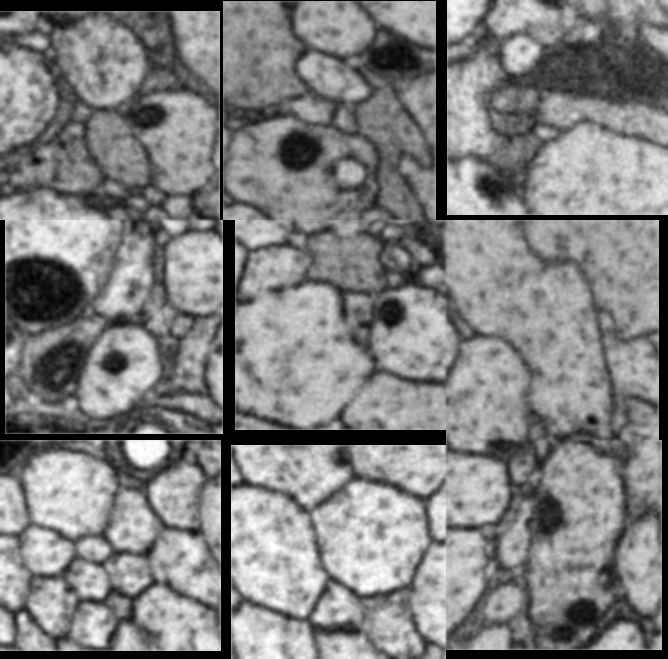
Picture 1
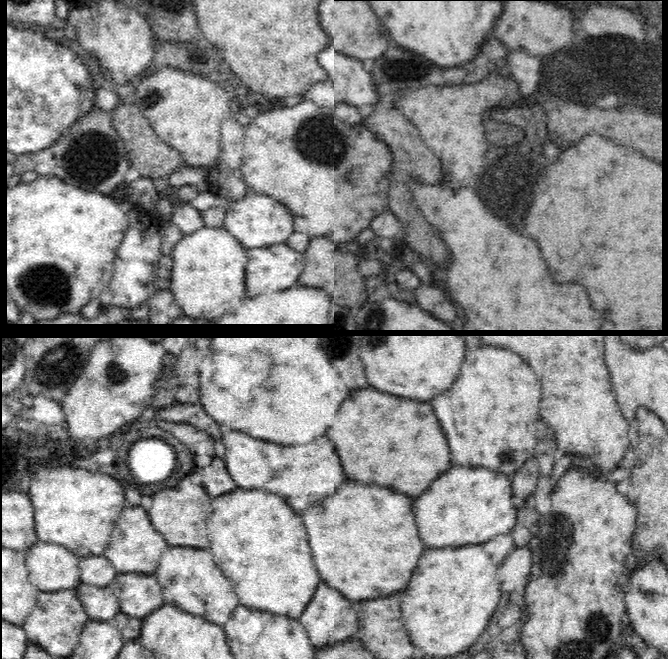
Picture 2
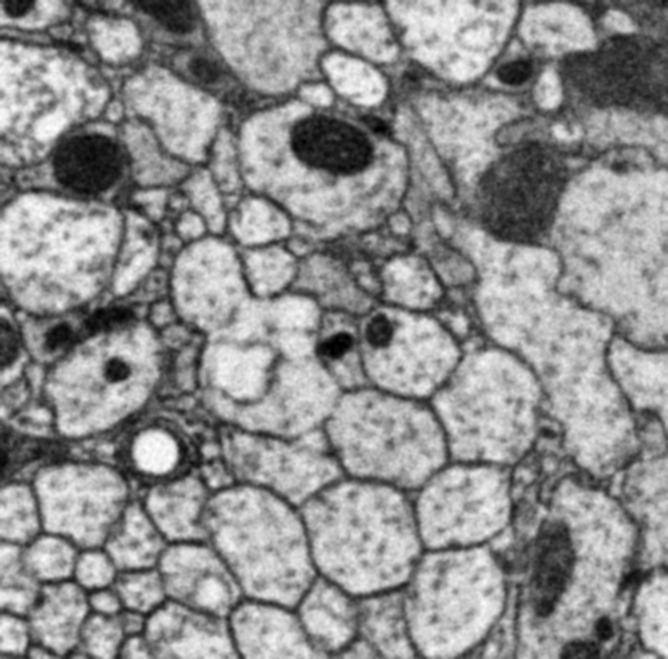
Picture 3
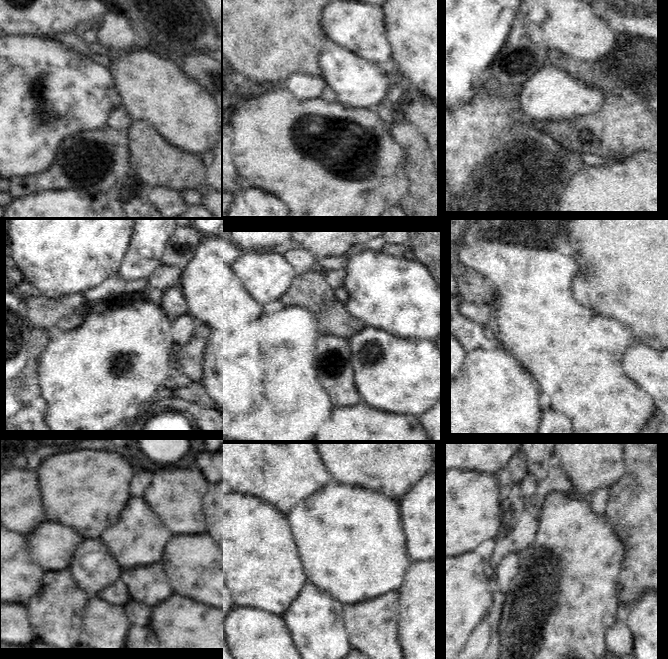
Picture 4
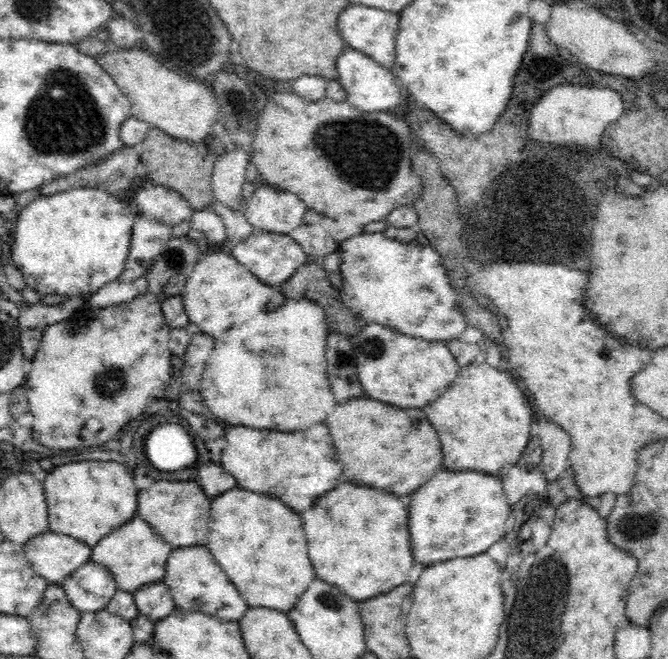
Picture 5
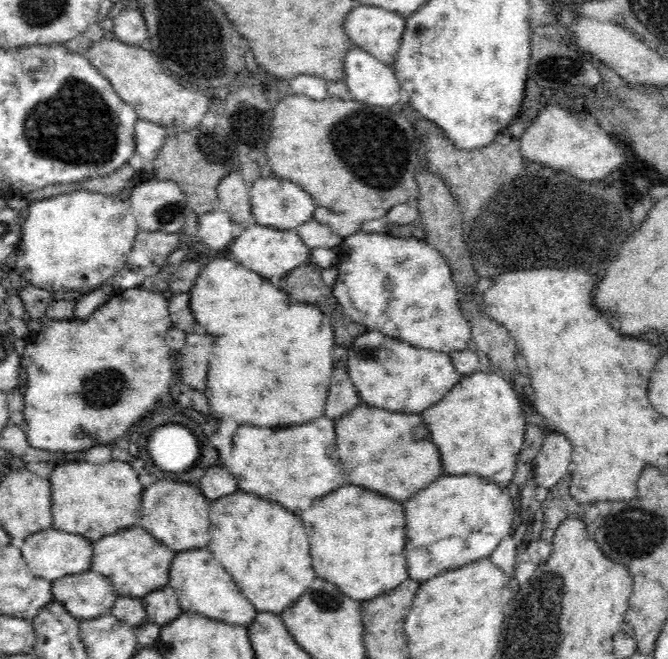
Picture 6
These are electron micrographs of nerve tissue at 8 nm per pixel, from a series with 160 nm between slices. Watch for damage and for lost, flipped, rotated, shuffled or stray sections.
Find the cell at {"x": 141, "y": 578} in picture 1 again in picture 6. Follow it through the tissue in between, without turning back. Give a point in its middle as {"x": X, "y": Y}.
{"x": 161, "y": 608}

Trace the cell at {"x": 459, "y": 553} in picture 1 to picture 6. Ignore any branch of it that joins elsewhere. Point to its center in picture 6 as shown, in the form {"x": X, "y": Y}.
{"x": 455, "y": 625}

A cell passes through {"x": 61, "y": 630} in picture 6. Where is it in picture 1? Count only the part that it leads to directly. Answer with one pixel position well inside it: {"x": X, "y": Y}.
{"x": 53, "y": 604}

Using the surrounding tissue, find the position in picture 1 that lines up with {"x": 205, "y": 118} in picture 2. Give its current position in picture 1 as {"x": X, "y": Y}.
{"x": 195, "y": 134}

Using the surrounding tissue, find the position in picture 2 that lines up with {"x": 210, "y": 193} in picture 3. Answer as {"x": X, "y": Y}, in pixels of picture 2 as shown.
{"x": 217, "y": 187}

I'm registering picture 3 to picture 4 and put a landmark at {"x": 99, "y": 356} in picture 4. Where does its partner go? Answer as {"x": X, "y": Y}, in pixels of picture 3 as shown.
{"x": 94, "y": 366}

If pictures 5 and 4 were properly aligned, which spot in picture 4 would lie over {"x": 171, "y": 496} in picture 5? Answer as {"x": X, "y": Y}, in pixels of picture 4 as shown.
{"x": 172, "y": 485}

